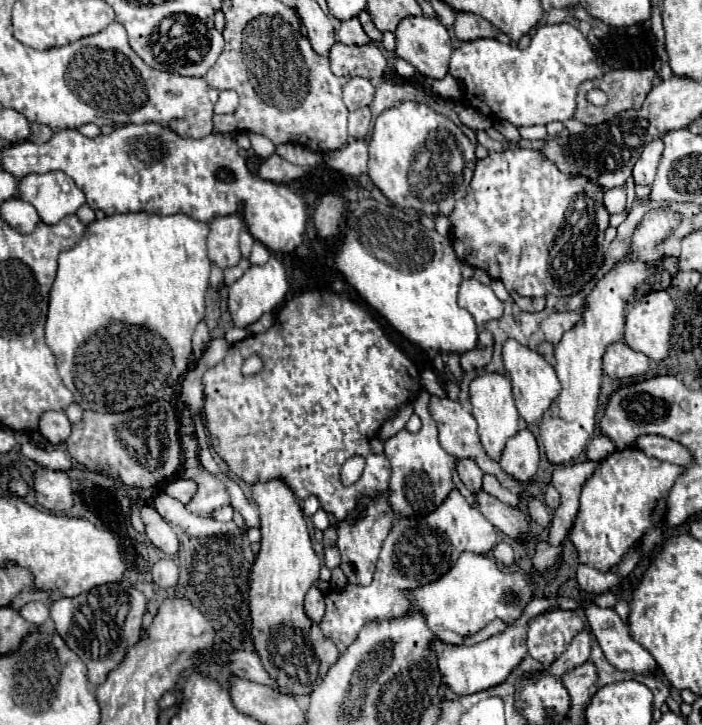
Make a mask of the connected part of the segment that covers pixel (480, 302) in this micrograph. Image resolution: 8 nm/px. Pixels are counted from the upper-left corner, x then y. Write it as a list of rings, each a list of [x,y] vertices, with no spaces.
[[[464,279],[458,291],[458,305],[468,309],[478,325],[492,319],[500,319],[504,303],[494,295],[490,285],[480,283],[478,279]]]

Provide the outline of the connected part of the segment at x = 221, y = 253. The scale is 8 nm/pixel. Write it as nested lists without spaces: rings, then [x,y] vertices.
[[[216,215],[210,221],[210,235],[206,239],[208,259],[222,269],[234,267],[240,261],[238,235],[242,231],[240,217],[234,215]]]

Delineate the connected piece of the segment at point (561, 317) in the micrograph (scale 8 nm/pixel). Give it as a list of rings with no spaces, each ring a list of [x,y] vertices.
[[[554,311],[542,319],[540,329],[542,329],[546,341],[556,345],[562,339],[564,331],[574,327],[578,321],[580,321],[580,313],[576,313],[576,311]]]

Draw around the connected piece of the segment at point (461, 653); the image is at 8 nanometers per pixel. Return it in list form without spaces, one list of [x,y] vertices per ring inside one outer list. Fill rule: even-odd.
[[[564,597],[532,599],[530,607],[526,607],[526,611],[522,613],[522,619],[518,619],[518,623],[514,623],[514,627],[508,627],[504,633],[494,635],[494,637],[490,637],[482,643],[476,643],[472,647],[468,647],[468,645],[448,645],[448,643],[442,643],[440,639],[432,639],[430,649],[438,657],[438,671],[442,675],[442,683],[458,695],[478,693],[478,691],[484,691],[488,687],[494,687],[494,685],[502,683],[512,673],[512,669],[516,669],[520,665],[520,661],[528,653],[526,651],[526,631],[528,631],[530,619],[552,608],[582,610],[582,601],[581,598],[572,600]]]

